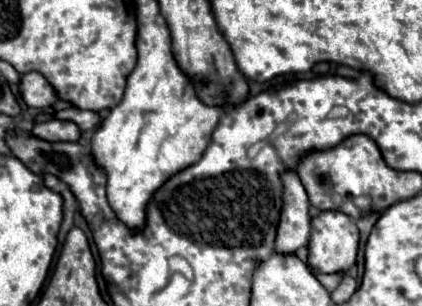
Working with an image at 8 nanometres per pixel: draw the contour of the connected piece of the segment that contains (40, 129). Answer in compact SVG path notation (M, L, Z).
M53 119L53 121L47 121L47 123L37 123L31 129L31 135L39 137L43 141L77 141L81 131L71 121Z

